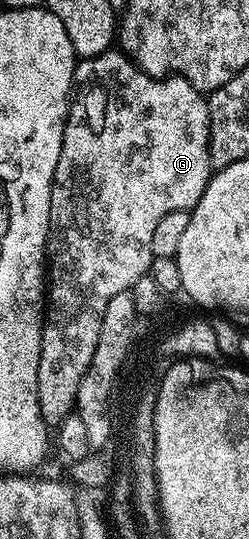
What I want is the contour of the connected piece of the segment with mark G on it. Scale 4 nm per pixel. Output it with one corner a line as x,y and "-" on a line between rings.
121,50
101,52
98,56
87,56
77,61
74,70
74,87
70,96
70,111
66,114
66,125
62,131
60,158
54,167
54,186
50,189
50,235
48,237
48,303
44,308
42,321
42,345
40,362
36,374
36,390
40,402
42,420
48,426
57,426
75,411
78,391
84,374
90,368
100,342
100,330
104,310
116,294
128,292
142,276
147,275
152,254
152,230
160,223
164,214
176,210
192,210
200,202
204,190
210,184
212,165
210,162
210,105
203,93
196,91
183,76
159,78
142,72

